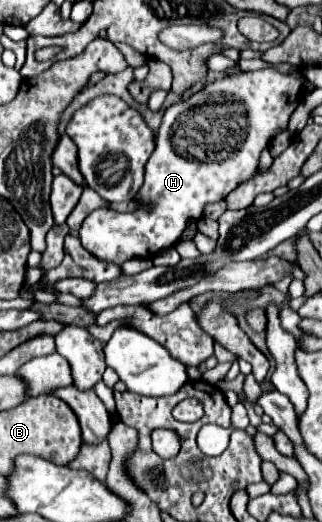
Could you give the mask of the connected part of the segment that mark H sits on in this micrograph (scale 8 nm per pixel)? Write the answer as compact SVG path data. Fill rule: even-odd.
M258 70L258 72L242 72L238 76L228 76L224 80L208 82L206 88L194 94L186 102L172 104L164 112L164 120L156 138L156 150L152 152L146 164L144 186L138 192L138 198L152 202L152 212L138 210L134 214L120 214L110 208L98 208L80 226L82 244L90 244L90 254L102 262L124 264L132 258L154 258L156 252L174 246L186 220L198 220L202 216L202 208L208 202L224 200L240 182L248 180L256 168L262 148L276 136L282 128L288 126L290 114L302 100L302 86L294 74L280 74L276 70ZM224 144L234 144L232 154L226 154Z

